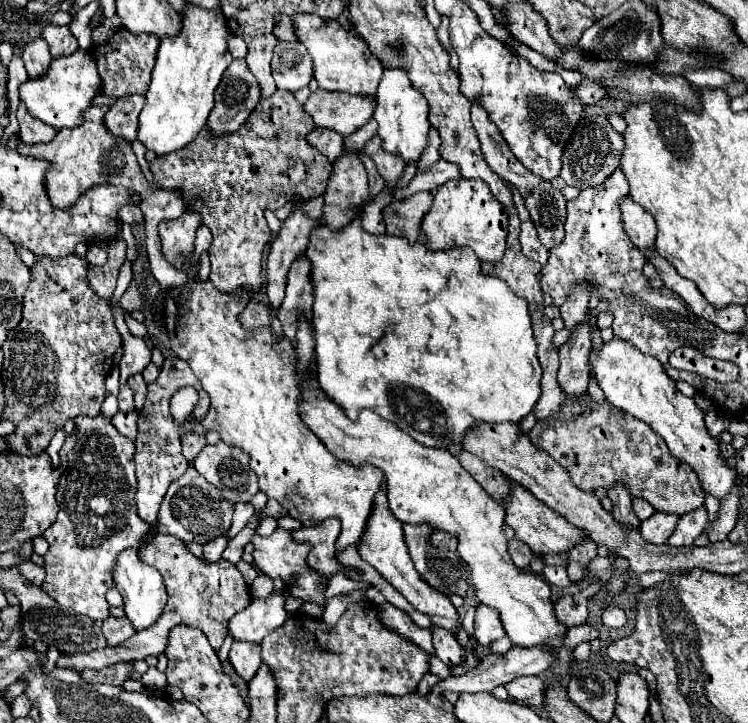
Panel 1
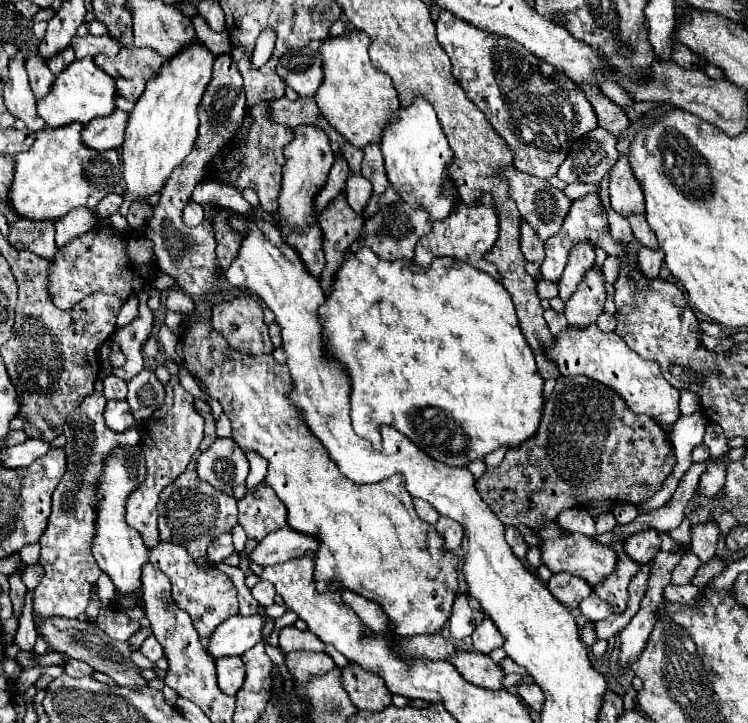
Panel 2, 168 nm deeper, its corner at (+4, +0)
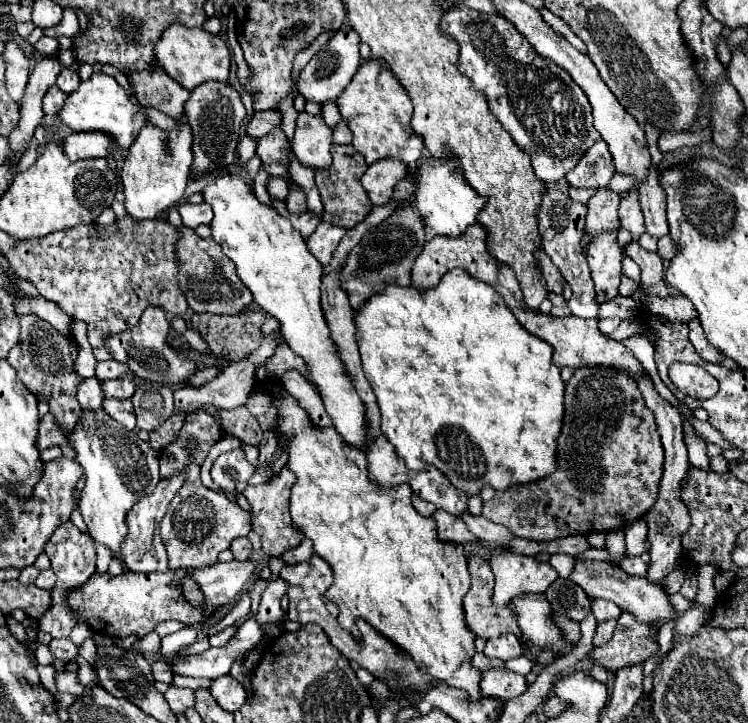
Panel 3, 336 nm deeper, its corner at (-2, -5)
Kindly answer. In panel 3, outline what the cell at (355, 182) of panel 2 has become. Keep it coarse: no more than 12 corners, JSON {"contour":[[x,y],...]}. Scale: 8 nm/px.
{"contour":[[336,102],[322,104],[326,124],[334,128],[340,120]]}

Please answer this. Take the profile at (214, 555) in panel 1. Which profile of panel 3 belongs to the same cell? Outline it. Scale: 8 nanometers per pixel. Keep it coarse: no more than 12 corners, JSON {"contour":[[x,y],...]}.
{"contour":[[236,538],[230,550],[236,560],[252,556],[252,542]]}

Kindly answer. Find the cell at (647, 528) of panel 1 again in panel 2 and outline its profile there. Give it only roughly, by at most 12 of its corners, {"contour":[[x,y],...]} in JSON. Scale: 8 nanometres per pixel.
{"contour":[[656,529],[632,533],[626,553],[648,563],[660,551]]}

